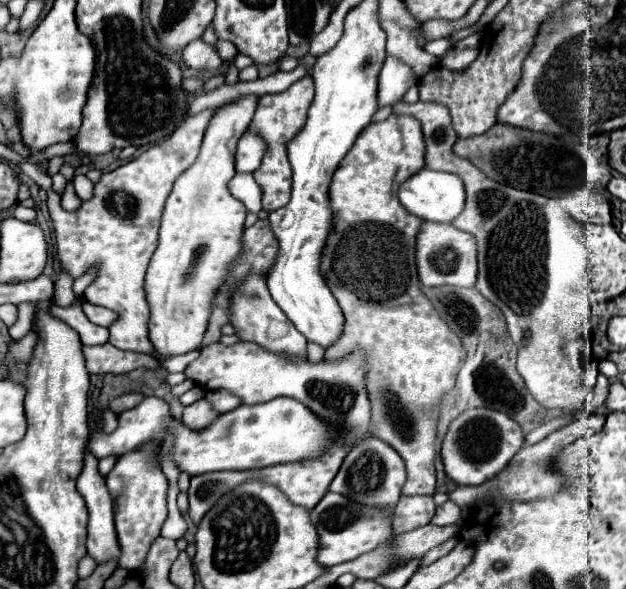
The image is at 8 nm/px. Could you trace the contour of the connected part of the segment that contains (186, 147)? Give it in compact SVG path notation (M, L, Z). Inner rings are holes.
M207 108L181 124L163 144L155 144L135 160L119 166L113 172L105 172L95 184L95 196L83 202L79 210L65 212L60 196L52 190L52 179L34 163L23 163L19 167L36 184L47 191L47 206L55 224L59 260L63 270L71 278L79 278L85 270L95 266L99 272L97 280L85 290L85 298L91 304L111 308L119 312L119 320L109 326L109 342L119 350L133 350L151 354L153 346L147 342L147 320L149 304L145 298L145 272L149 260L157 248L159 220L163 204L173 188L173 182L183 174L197 158L203 134L209 126L217 108Z

